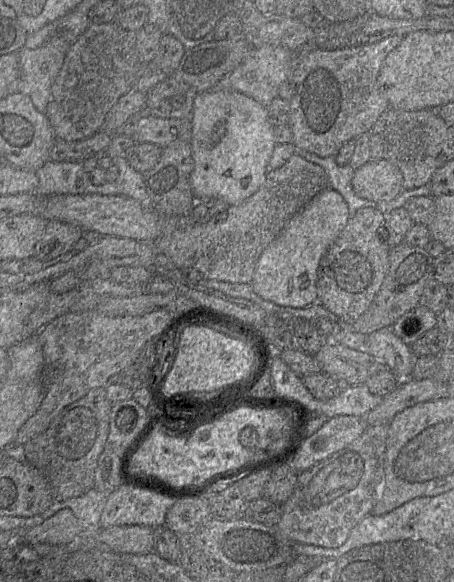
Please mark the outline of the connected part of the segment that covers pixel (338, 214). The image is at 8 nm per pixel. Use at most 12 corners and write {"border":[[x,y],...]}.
{"border":[[327,187],[261,253],[254,292],[317,303],[323,255],[350,218]]}

